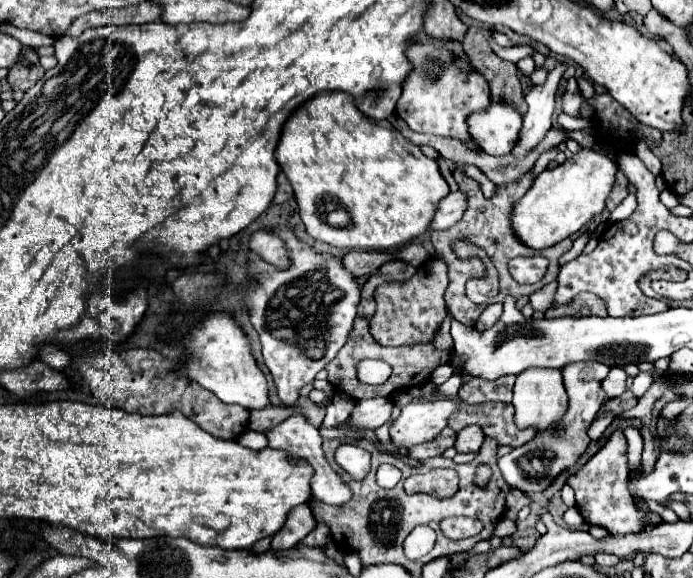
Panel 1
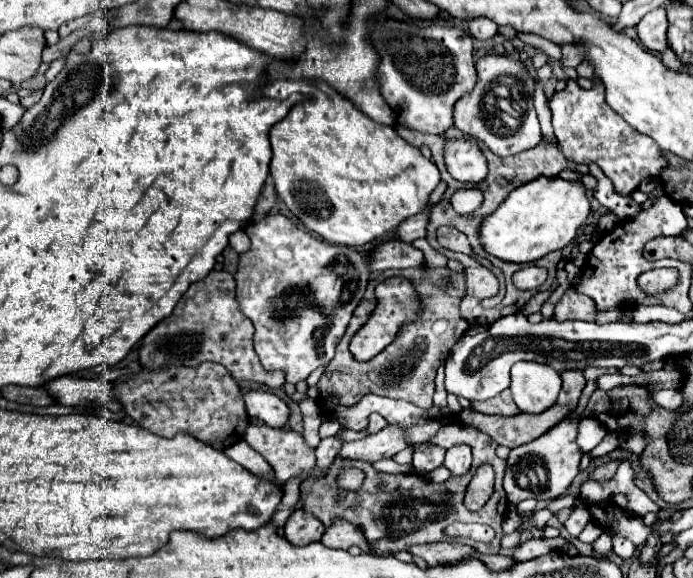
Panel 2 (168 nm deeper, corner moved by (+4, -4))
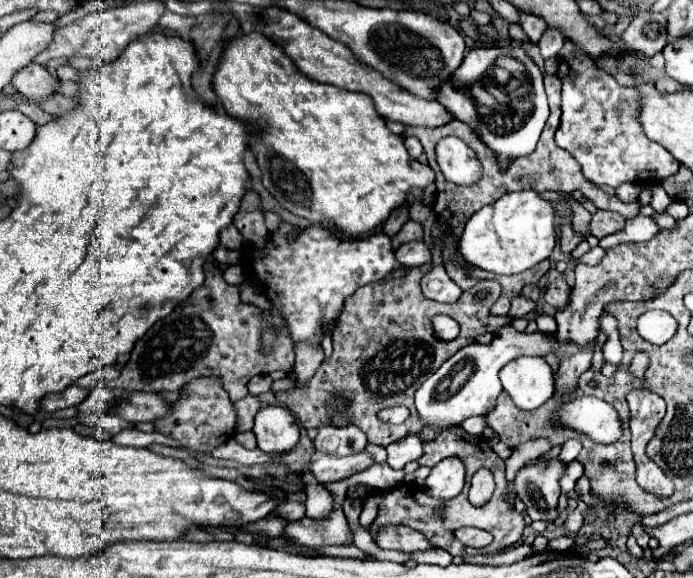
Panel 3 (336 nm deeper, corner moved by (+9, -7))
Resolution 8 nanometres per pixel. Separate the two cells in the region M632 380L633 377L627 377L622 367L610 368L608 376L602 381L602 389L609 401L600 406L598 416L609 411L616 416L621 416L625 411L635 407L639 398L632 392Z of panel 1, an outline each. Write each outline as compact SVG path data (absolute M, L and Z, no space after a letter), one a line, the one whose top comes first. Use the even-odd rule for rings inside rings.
M622 367L610 368L608 376L602 381L602 389L609 400L622 396L626 390L626 371Z
M627 377L626 390L624 390L622 396L618 396L615 399L611 399L608 402L603 403L598 410L598 416L602 415L602 413L608 413L609 411L614 413L616 416L621 416L621 414L625 413L625 411L635 407L639 398L632 392L632 380L633 377Z

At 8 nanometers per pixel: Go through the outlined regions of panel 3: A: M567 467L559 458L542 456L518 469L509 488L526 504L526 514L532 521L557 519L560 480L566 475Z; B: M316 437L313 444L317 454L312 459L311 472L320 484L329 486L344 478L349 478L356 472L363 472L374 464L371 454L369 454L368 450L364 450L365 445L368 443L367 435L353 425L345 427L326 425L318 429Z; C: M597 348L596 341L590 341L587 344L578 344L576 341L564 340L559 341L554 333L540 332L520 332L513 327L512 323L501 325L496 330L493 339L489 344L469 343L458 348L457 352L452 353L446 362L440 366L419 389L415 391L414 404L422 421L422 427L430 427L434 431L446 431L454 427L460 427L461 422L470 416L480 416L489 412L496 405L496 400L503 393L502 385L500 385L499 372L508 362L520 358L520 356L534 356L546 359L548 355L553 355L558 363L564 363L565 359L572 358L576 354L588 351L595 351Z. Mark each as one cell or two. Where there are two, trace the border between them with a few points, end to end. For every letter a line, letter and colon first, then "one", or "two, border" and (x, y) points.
A: one
B: two, border (363, 449), (347, 455), (317, 452)
C: one

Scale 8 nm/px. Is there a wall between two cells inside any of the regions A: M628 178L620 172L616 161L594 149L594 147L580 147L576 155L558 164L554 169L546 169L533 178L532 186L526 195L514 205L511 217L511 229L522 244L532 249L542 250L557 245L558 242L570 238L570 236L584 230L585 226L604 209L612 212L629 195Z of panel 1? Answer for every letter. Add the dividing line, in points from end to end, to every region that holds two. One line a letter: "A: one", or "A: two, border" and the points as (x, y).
A: two, border (619, 170), (616, 173), (616, 181), (605, 199), (606, 208)

